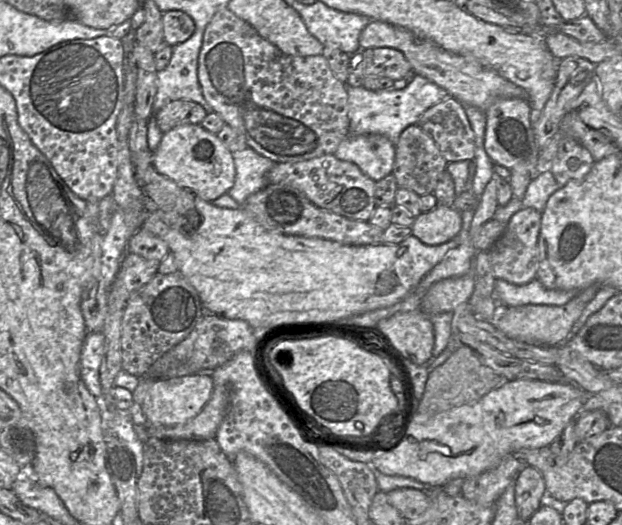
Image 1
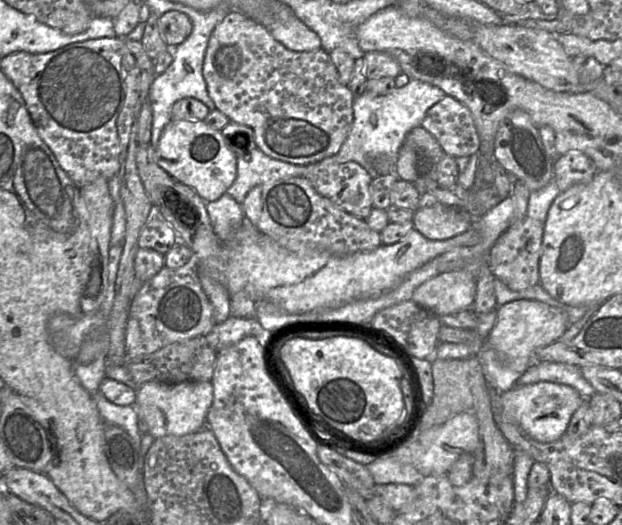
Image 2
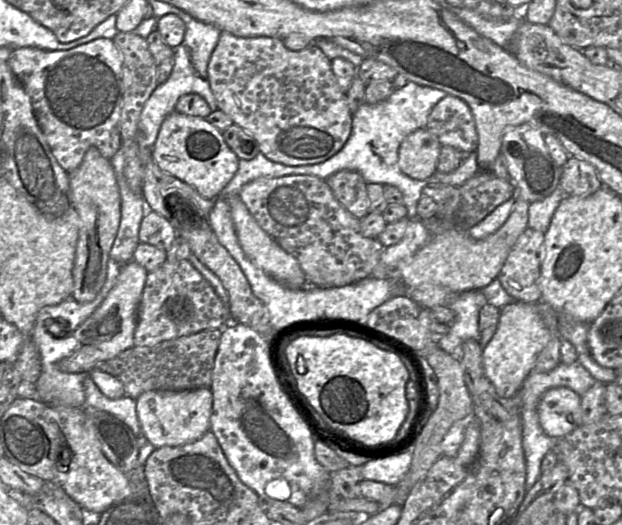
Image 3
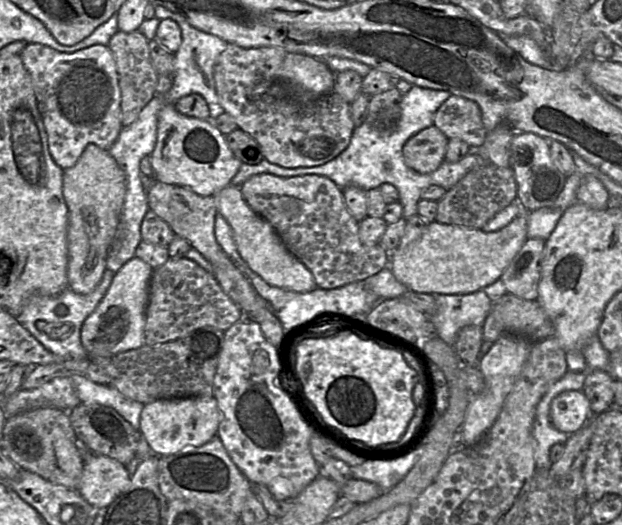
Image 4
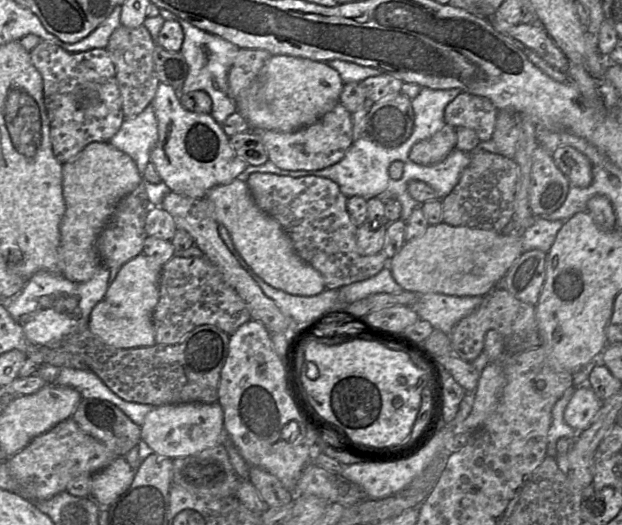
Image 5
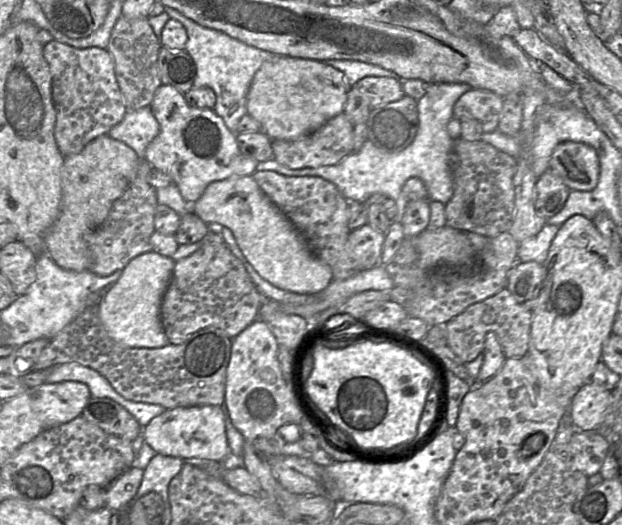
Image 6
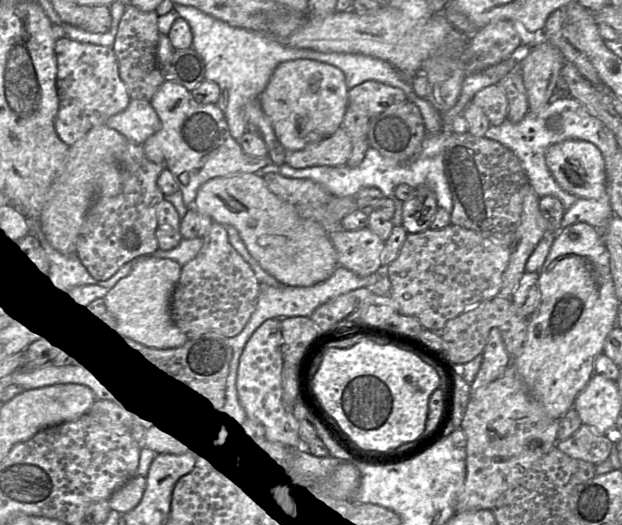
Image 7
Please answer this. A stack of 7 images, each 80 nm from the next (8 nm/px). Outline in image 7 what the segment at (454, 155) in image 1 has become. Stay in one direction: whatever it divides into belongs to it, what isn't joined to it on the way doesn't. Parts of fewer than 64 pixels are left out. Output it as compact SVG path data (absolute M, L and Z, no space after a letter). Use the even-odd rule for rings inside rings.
M498 83L478 91L471 102L482 108L490 126L498 126L507 119L508 101L504 89Z

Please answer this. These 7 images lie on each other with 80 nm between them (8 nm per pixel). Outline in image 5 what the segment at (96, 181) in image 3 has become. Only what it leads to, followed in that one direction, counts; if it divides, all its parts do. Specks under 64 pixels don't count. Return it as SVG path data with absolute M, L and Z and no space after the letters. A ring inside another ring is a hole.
M92 142L72 160L63 164L63 197L66 210L60 225L59 259L60 271L72 282L89 281L102 267L97 239L113 216L118 203L137 188L142 188L144 179L134 160L118 150L110 142Z

